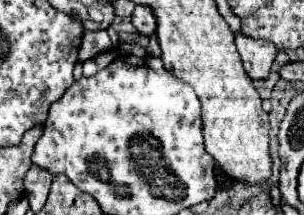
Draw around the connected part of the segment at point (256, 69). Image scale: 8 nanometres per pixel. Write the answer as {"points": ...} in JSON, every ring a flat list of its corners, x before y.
{"points":[[242,31,236,33,236,45,238,53,242,57,244,69,252,79,264,79,268,77,270,65,278,53,278,49,268,41,256,41]]}

